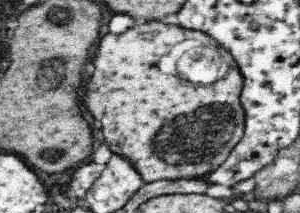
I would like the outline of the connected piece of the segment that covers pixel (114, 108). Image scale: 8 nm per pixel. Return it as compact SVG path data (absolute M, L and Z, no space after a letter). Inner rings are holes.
M146 22L138 24L124 34L106 34L100 40L98 56L94 58L94 74L88 82L88 92L84 94L86 108L94 118L102 122L102 134L114 154L126 156L136 167L144 182L156 182L162 179L196 178L208 174L222 165L232 149L240 142L245 131L245 110L239 97L243 89L243 76L238 69L234 57L219 44L217 50L220 61L228 65L227 73L210 86L198 86L194 92L194 84L182 84L182 80L174 76L164 76L158 70L158 60L166 54L174 44L198 38L200 32L184 32L184 28L162 22ZM116 88L136 90L136 92L112 92Z

